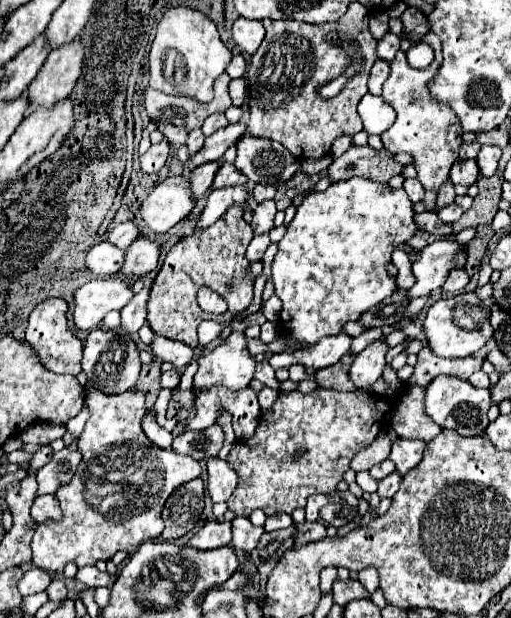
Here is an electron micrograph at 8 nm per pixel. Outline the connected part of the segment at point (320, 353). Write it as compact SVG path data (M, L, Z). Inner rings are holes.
M339 333L337 337L323 337L313 349L273 354L277 356L270 358L269 364L275 370L301 364L317 371L317 369L335 365L341 359L341 355L349 351L349 347L351 347L351 337L345 333Z

